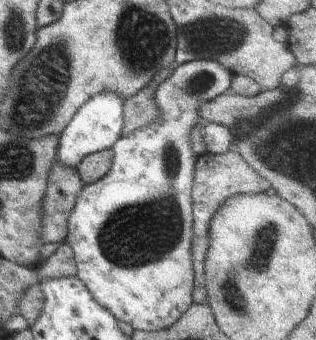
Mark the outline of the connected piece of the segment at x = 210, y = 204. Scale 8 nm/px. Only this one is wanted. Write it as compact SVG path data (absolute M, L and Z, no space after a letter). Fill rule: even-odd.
M233 149L222 154L204 154L196 159L194 169L194 184L192 185L192 263L193 263L193 304L207 303L206 279L204 274L204 259L210 241L210 221L218 207L234 195L256 195L271 192L270 183L263 179L242 159Z

